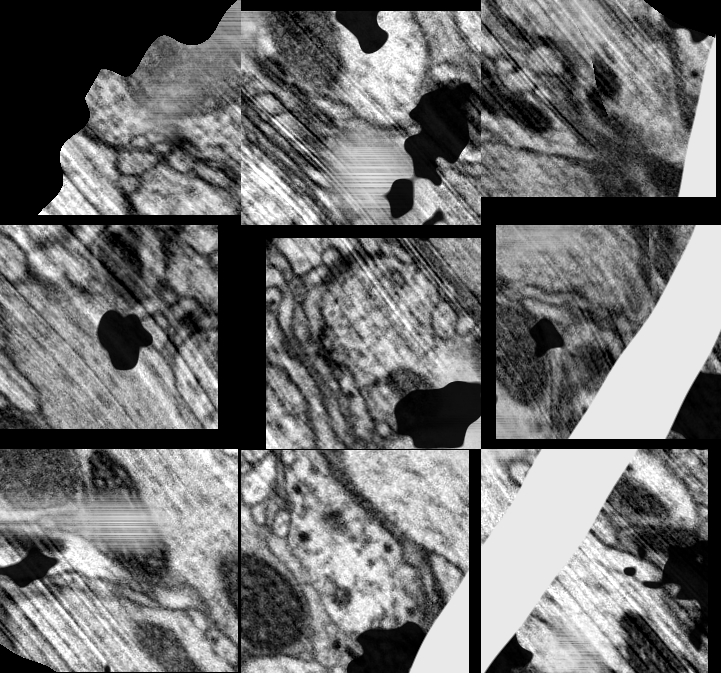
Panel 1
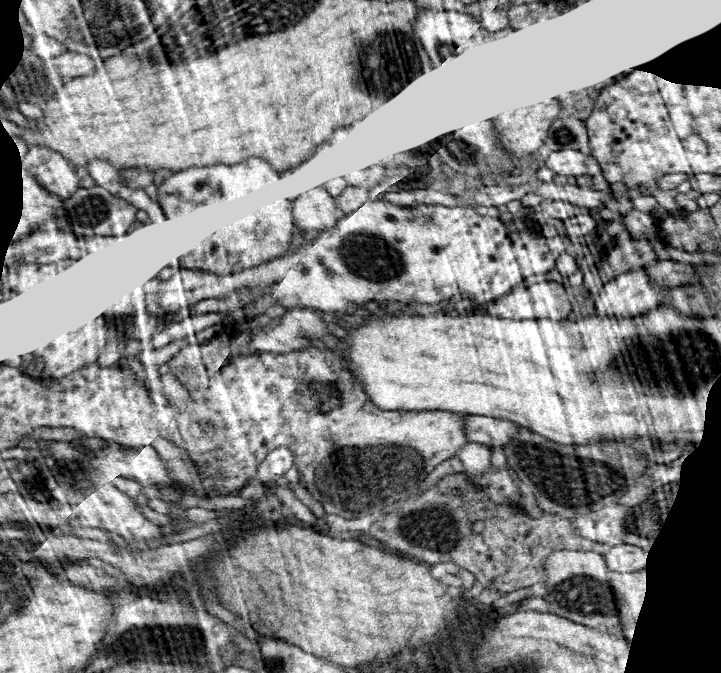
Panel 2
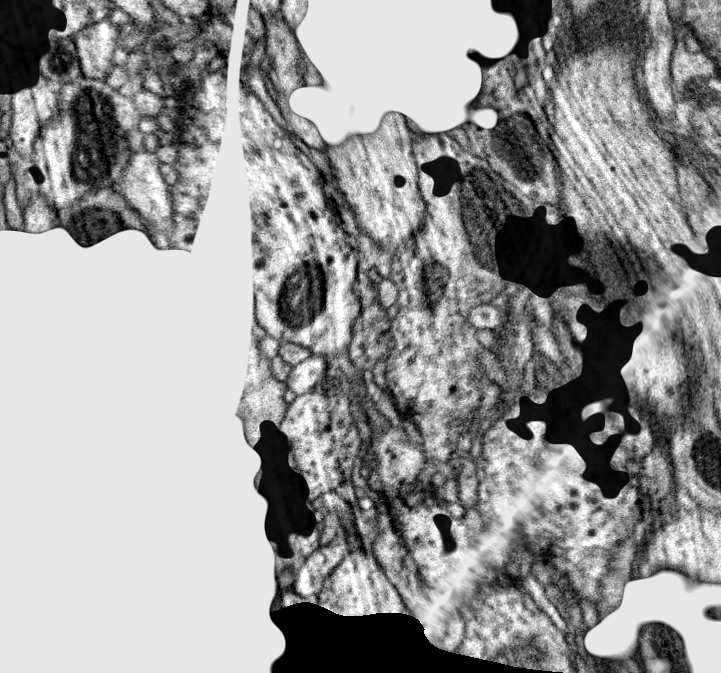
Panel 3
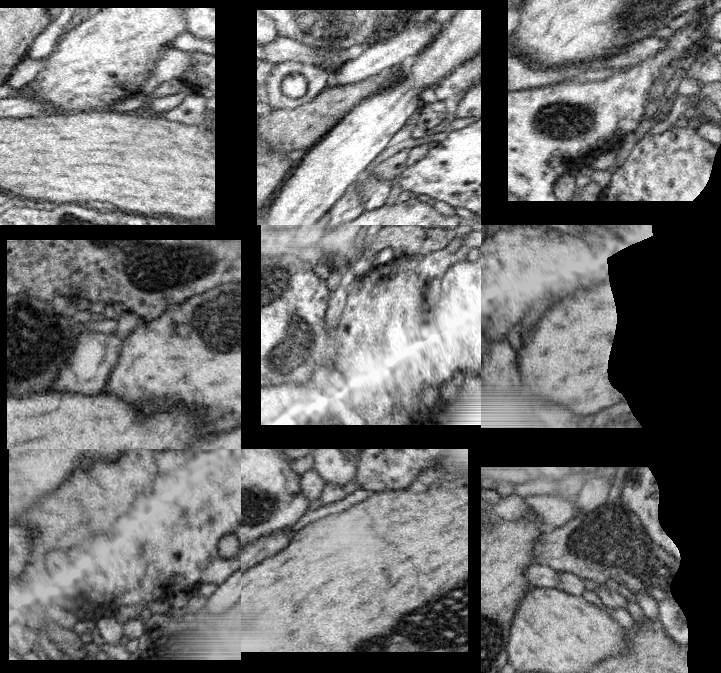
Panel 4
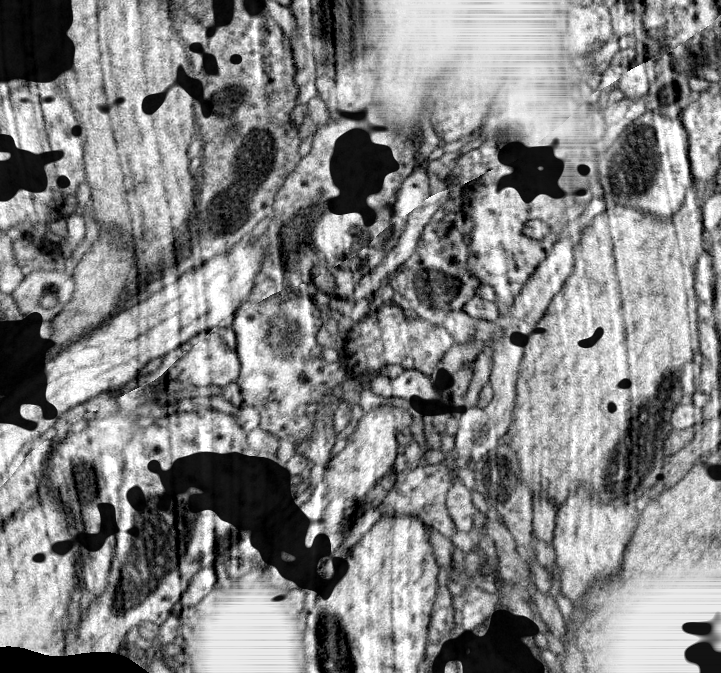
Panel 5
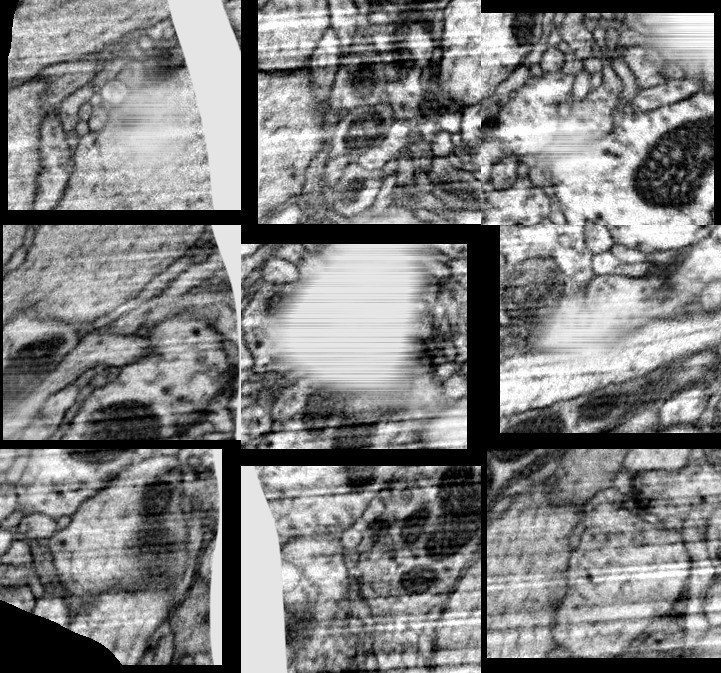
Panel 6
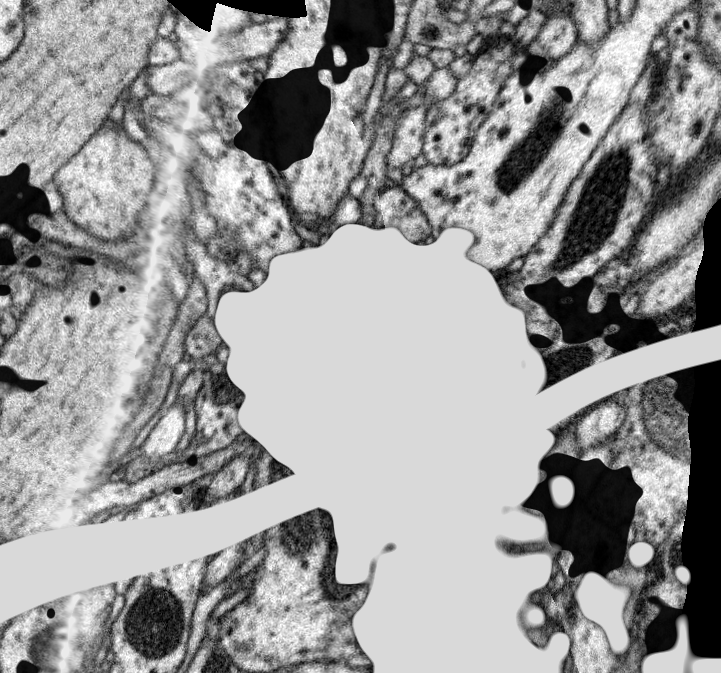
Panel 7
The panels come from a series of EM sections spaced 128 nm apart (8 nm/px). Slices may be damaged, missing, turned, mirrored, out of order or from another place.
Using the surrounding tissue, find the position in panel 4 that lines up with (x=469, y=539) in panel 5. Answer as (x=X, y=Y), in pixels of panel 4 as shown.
(x=534, y=496)

